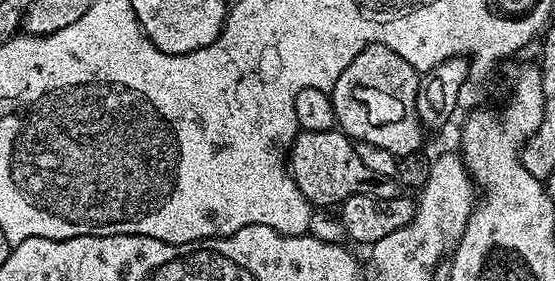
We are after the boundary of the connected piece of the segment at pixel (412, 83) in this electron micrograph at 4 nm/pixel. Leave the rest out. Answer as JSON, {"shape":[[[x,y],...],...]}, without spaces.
{"shape":[[[371,44],[337,78],[337,82],[329,89],[333,102],[336,125],[351,137],[352,141],[381,146],[381,150],[389,150],[396,158],[411,156],[423,144],[425,129],[417,114],[417,92],[420,73],[416,72],[401,54],[389,50],[384,44]]]}

